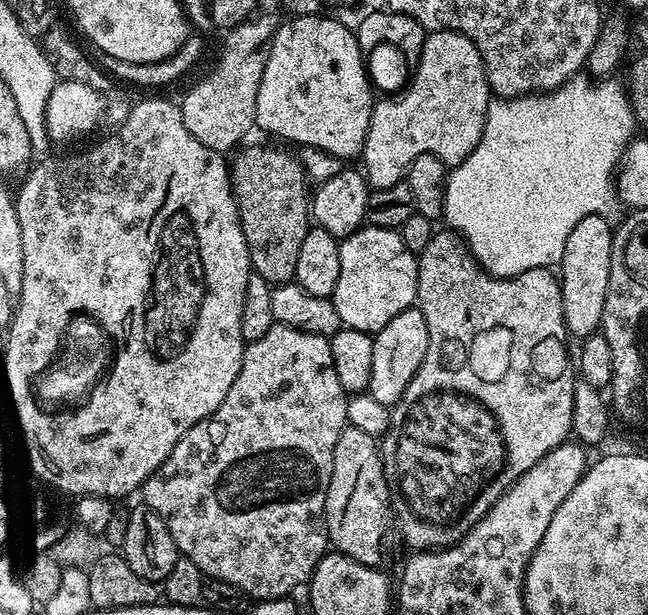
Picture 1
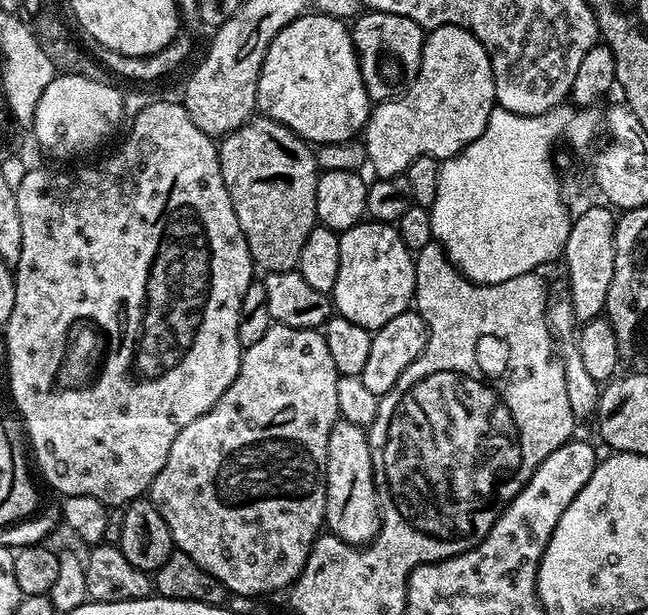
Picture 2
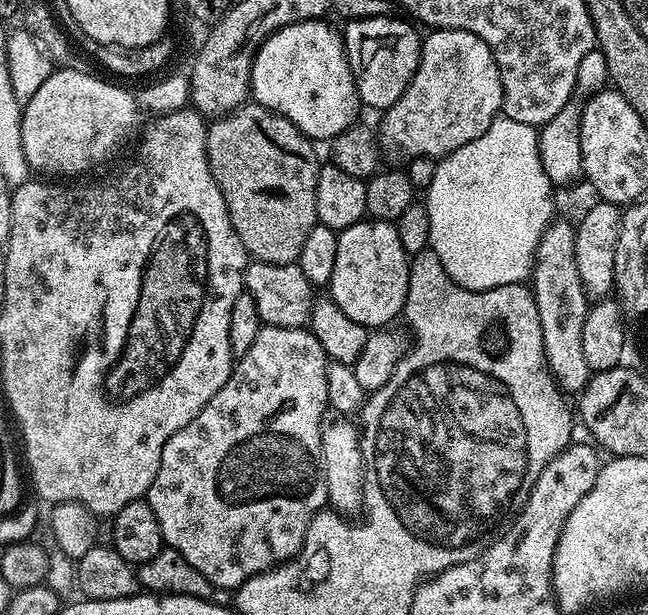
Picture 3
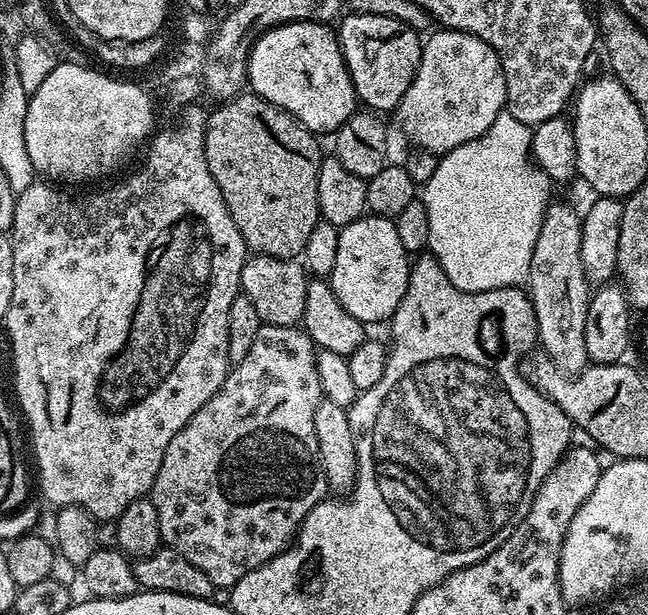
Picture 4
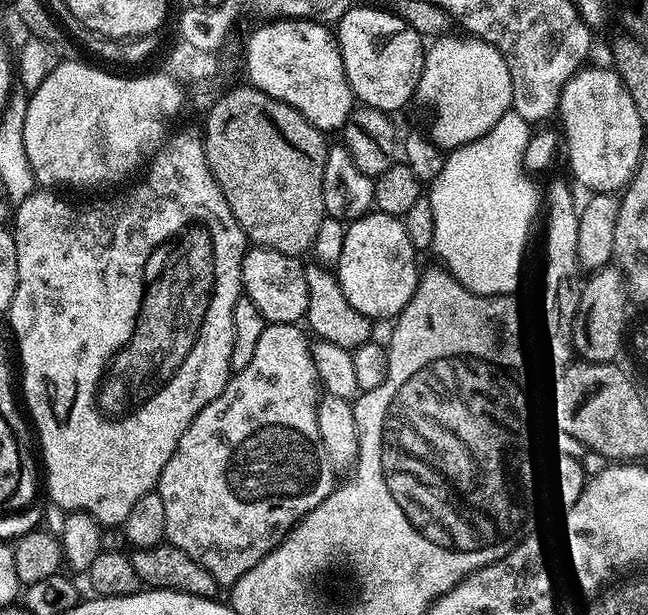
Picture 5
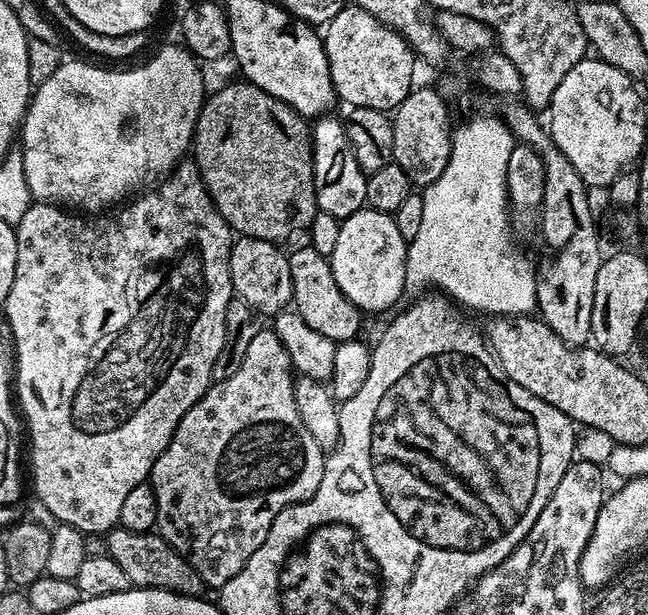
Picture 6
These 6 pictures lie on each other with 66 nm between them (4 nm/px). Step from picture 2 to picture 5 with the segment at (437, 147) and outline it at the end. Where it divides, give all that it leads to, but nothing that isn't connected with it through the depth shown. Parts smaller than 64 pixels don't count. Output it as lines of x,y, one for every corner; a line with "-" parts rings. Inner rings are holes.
451,35
440,39
433,39
427,45
424,54
424,69
418,89
419,99
424,99
432,107
432,132
430,139
442,150
461,148
475,140
491,128
502,114
510,111
512,106
512,83
510,82
510,70
506,58
496,48
495,44
488,44
485,40
464,38
468,40
454,40

